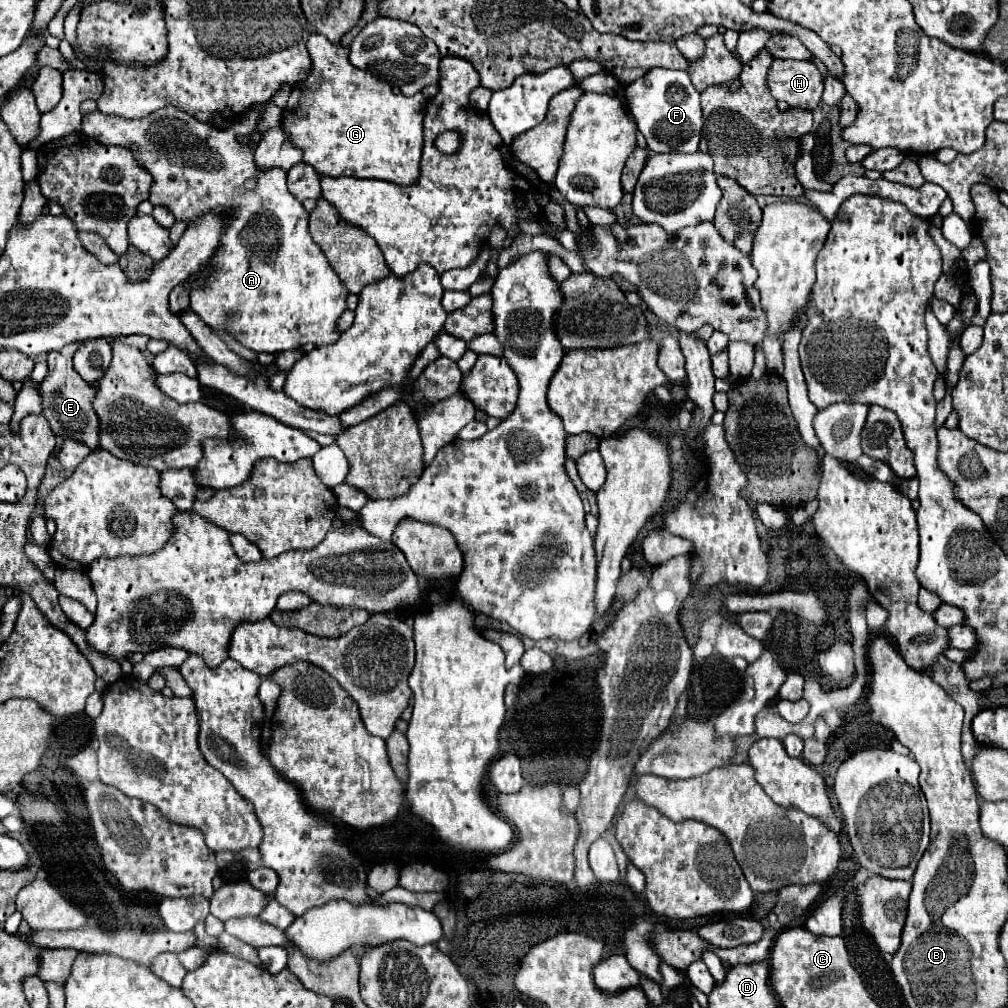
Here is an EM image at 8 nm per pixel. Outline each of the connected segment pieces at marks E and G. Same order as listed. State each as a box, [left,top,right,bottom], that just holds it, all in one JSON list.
[[37,344,99,450],[283,34,427,186]]

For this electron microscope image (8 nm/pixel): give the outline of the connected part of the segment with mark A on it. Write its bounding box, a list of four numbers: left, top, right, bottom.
[81,106,349,354]

